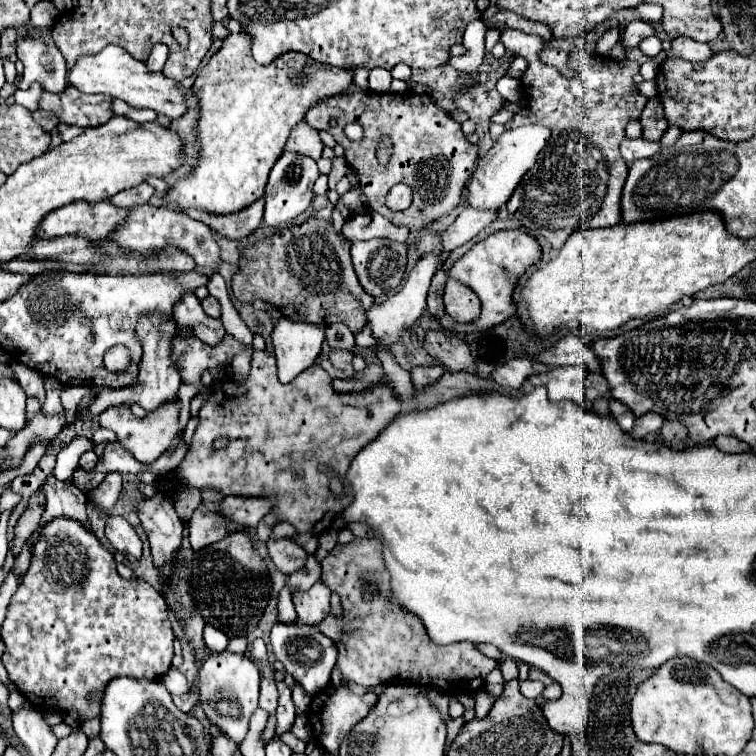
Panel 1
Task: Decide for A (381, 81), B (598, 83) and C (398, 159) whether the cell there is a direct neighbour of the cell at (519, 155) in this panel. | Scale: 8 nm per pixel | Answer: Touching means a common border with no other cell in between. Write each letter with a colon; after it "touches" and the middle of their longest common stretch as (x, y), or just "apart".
A: apart
B: touches (538, 153)
C: touches (476, 166)

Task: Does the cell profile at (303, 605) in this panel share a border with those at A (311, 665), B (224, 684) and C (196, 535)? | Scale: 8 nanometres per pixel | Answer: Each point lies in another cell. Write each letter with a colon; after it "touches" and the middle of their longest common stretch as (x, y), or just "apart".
A: touches (306, 623)
B: apart
C: apart

